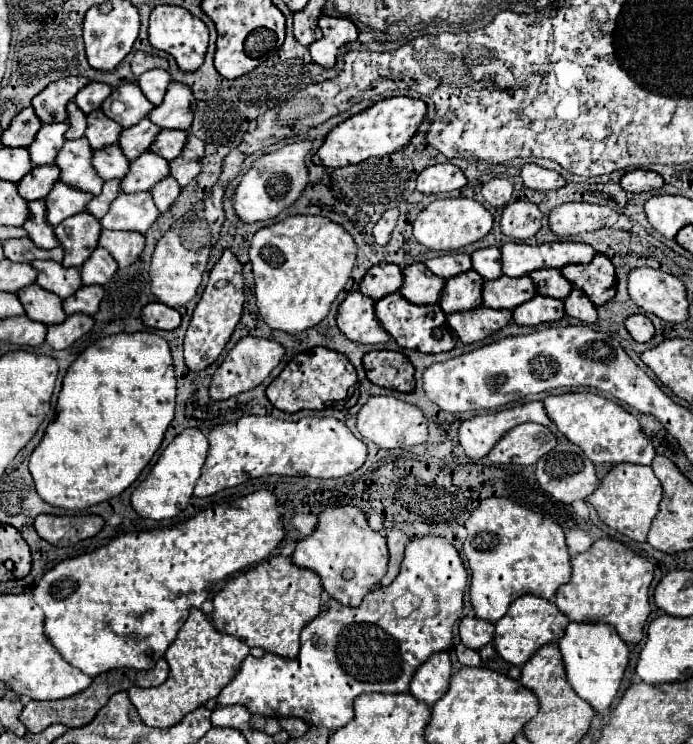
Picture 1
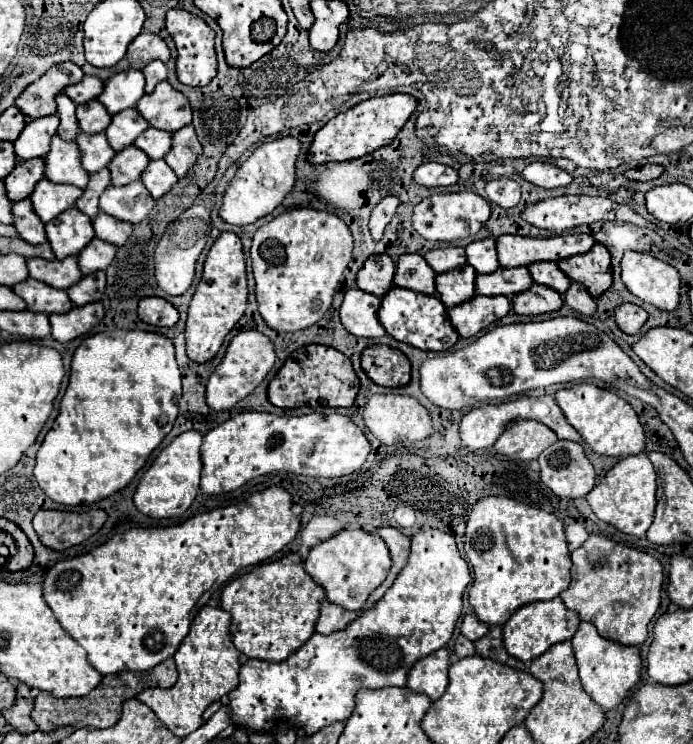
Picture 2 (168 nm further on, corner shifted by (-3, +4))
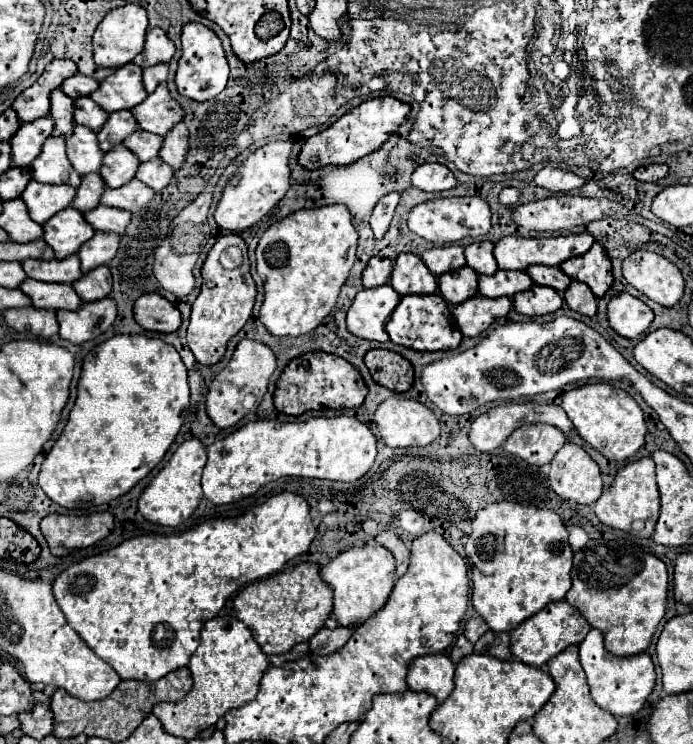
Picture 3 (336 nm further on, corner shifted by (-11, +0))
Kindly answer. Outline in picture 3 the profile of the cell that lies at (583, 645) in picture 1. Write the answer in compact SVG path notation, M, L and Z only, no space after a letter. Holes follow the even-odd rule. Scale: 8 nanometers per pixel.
M591 629L583 639L583 643L579 645L579 659L583 671L587 673L593 701L615 717L637 713L655 687L655 669L651 657L647 653L637 653L631 657L611 655L603 645L603 635L599 629Z

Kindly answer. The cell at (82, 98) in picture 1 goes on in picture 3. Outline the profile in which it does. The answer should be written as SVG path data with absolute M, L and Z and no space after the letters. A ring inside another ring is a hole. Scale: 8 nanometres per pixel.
M73 75L71 79L67 79L61 89L63 93L67 93L71 99L81 99L81 97L89 97L95 89L99 87L99 83L93 79L93 77L87 77L87 75Z

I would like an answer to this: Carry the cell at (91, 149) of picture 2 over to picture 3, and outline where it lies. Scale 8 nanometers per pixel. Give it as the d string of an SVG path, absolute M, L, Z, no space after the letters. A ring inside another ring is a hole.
M77 125L73 137L67 139L67 155L79 175L97 173L105 157L105 153L99 147L97 133L83 125Z

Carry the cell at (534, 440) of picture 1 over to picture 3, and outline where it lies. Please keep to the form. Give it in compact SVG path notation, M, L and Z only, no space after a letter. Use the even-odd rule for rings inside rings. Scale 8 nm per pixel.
M537 423L513 431L503 447L507 453L521 457L529 465L545 465L565 445L565 441L567 437L553 425Z

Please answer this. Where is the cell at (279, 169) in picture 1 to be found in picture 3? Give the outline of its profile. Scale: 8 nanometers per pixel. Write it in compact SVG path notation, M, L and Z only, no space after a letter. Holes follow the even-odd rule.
M273 141L253 151L243 161L235 177L223 189L223 197L215 211L215 221L219 227L227 231L245 231L251 225L259 223L285 197L291 183L291 169L289 169L291 149L293 149L293 143L289 141Z

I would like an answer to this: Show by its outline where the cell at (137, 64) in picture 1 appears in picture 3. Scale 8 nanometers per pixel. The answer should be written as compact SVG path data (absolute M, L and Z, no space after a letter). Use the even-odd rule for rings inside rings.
M155 27L155 29L149 29L147 39L145 39L145 47L133 59L133 63L145 69L145 67L151 67L157 63L169 63L173 53L175 53L175 45L171 43L171 39L165 35L163 29Z

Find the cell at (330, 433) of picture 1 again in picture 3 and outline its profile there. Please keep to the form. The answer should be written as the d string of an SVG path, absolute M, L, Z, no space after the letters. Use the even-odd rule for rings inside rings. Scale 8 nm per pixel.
M313 417L305 423L249 421L207 447L207 465L201 485L215 505L235 503L279 477L317 477L329 481L357 481L375 463L377 439L355 417Z

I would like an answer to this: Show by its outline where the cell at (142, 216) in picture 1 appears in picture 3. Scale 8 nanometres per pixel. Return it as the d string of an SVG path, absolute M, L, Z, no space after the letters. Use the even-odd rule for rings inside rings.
M133 179L131 183L127 183L119 189L105 189L101 195L101 203L107 207L137 213L143 207L147 207L147 203L153 199L153 195L155 195L155 191L151 191L151 187L147 187L139 179Z

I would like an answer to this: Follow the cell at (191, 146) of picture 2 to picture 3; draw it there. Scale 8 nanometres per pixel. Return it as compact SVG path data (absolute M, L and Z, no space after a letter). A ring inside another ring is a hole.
M177 123L171 133L165 135L165 143L163 143L163 151L159 153L159 157L173 169L181 169L185 163L189 151L189 131L185 127L185 123Z

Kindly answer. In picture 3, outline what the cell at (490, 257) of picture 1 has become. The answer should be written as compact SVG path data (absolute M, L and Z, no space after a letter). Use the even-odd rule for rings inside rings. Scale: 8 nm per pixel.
M477 241L465 247L465 259L471 269L475 269L479 275L495 275L497 273L497 261L493 257L495 245L491 241Z

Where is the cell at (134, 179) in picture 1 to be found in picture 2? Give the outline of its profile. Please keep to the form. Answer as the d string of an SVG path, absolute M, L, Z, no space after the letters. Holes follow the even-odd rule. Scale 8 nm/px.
M125 147L123 151L115 153L107 169L111 171L111 183L113 185L127 185L131 181L139 181L141 173L145 171L149 163L149 157L139 151L137 147Z

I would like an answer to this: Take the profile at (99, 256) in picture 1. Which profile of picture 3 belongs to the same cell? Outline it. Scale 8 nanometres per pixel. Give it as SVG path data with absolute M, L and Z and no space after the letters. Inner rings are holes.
M97 233L93 239L83 243L83 247L77 253L81 259L81 271L87 273L87 271L93 271L95 267L109 265L117 249L119 249L119 235Z

